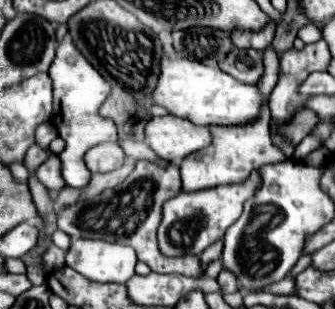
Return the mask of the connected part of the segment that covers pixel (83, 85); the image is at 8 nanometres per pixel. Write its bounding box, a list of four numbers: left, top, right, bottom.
[50,35,116,187]

